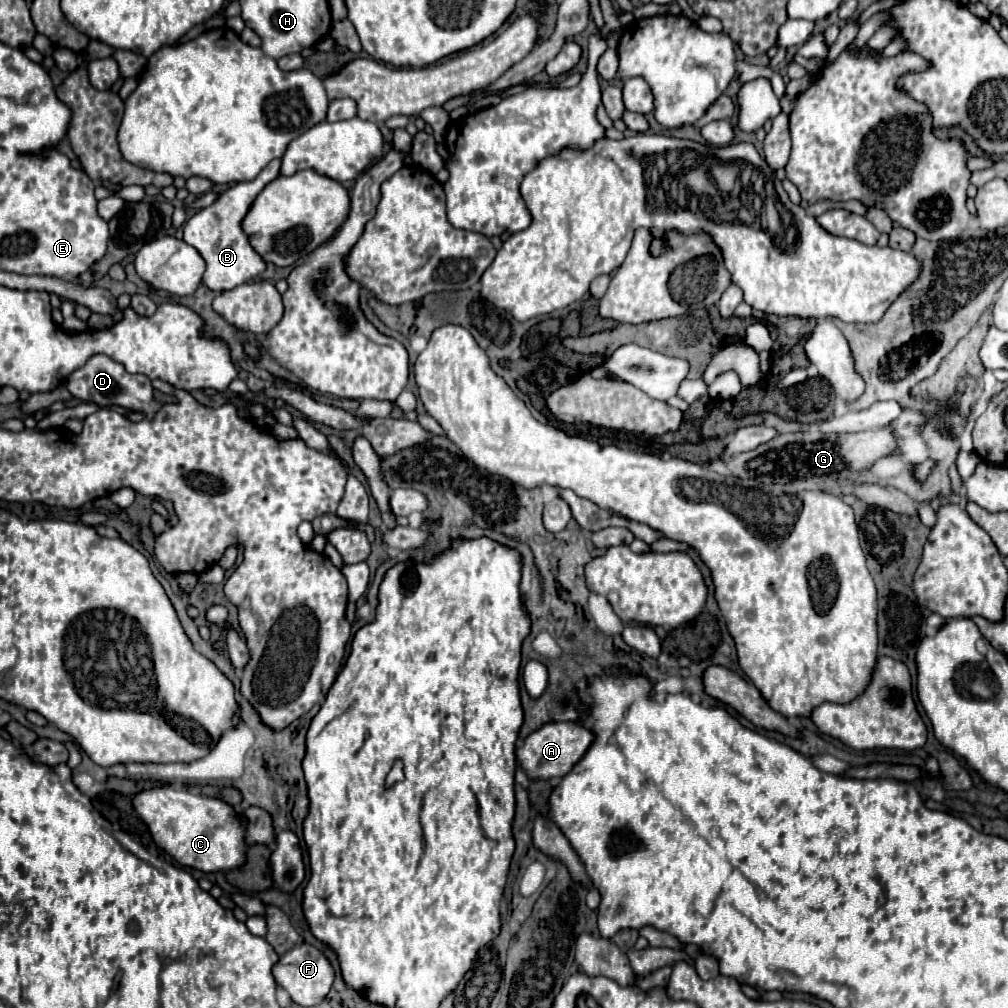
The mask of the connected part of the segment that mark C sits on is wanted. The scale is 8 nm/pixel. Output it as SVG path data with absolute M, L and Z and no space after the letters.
M162 785L136 793L136 797L132 799L132 807L146 823L154 843L170 853L180 865L206 873L242 865L244 823L224 801Z

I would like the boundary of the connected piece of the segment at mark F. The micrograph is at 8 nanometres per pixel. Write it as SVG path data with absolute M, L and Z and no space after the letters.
M300 943L298 947L290 949L286 955L280 957L280 961L274 967L274 977L276 977L276 983L288 991L288 995L292 997L292 1001L296 1005L314 1007L314 1005L322 1003L326 999L328 991L332 989L334 967L320 949L316 949L308 943Z

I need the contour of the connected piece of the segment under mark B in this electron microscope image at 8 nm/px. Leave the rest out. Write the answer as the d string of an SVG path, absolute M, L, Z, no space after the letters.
M272 159L260 171L260 175L256 179L246 181L246 183L236 183L234 187L226 189L210 207L200 209L194 217L190 217L184 223L184 241L188 245L192 245L206 261L206 273L202 277L202 283L210 291L214 291L214 293L230 291L230 289L254 279L256 275L260 275L266 269L266 263L262 263L262 259L258 259L258 255L254 255L254 249L250 247L240 223L242 223L246 211L250 209L250 203L256 199L256 195L272 179L278 177L278 167L280 167L280 159Z

